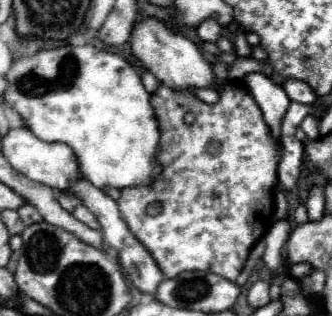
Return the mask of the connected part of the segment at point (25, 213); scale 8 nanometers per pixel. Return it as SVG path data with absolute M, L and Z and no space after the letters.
M23 203L23 205L17 209L17 213L19 213L19 217L21 217L21 221L23 221L25 225L33 225L33 223L37 223L37 221L43 221L43 217L37 213L37 209L33 209L33 205L29 205L29 203Z

